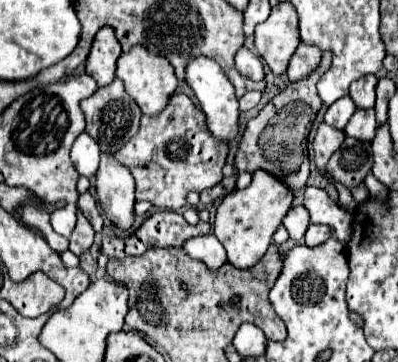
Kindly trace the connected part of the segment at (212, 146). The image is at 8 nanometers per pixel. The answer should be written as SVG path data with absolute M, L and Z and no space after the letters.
M173 94L157 116L143 116L139 132L115 152L137 182L137 200L147 200L159 210L181 210L189 192L213 188L223 180L221 168L227 158L227 144L217 142L207 128L207 118L185 94Z

